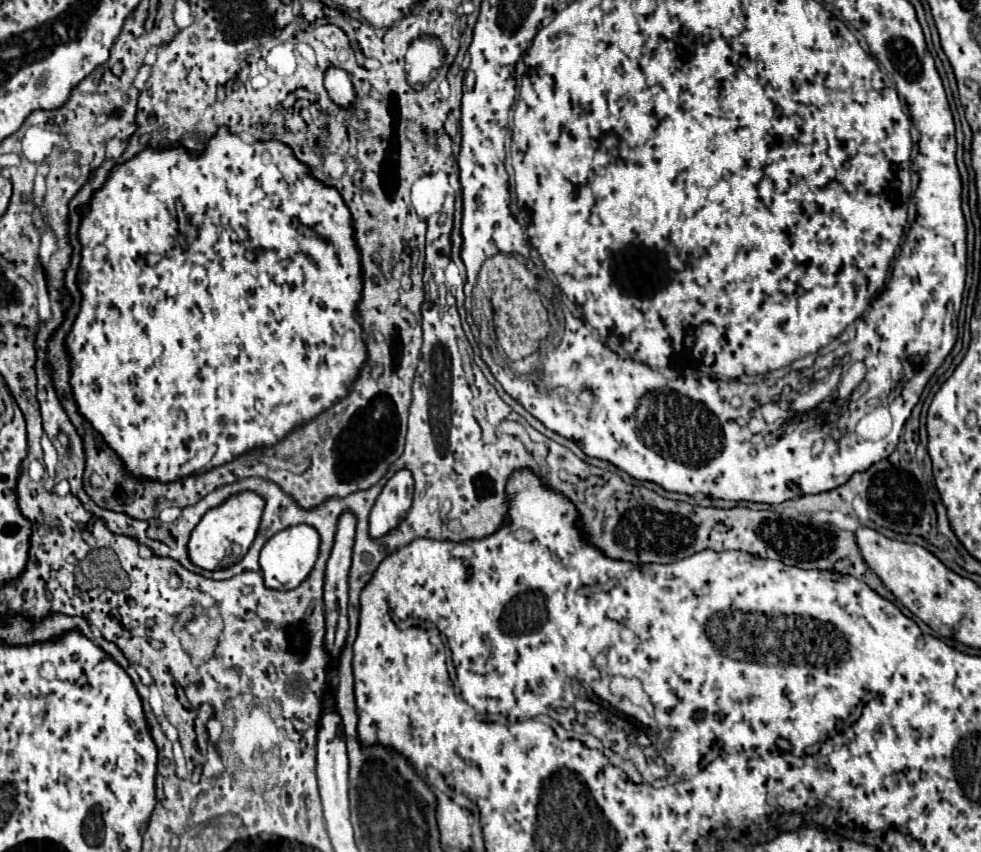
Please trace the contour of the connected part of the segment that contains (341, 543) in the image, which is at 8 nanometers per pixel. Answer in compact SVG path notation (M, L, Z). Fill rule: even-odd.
M351 511L341 513L339 523L337 523L337 535L335 535L335 545L333 553L327 561L327 571L325 571L325 617L327 617L327 635L325 635L325 649L333 657L339 655L345 637L347 637L347 573L351 565L351 549L353 549L353 539L355 539L355 515Z

